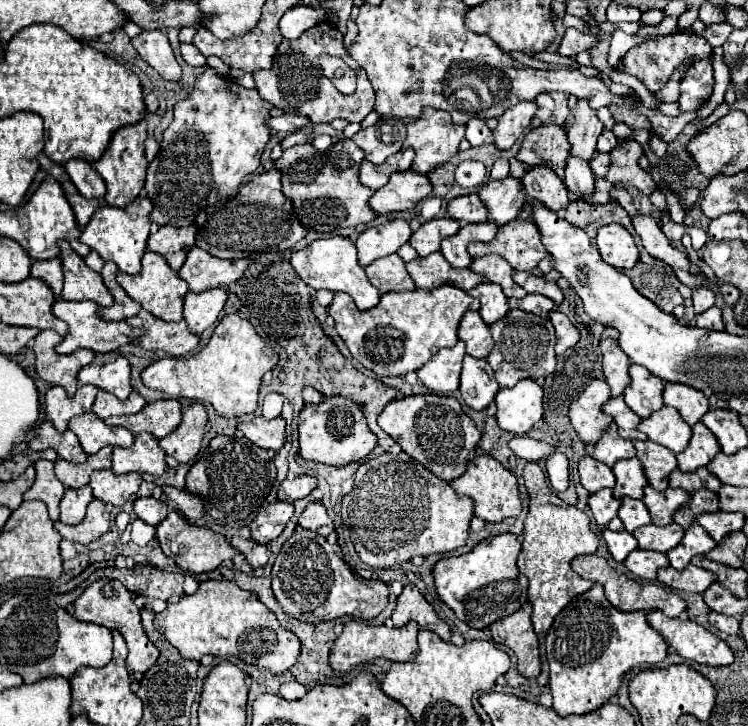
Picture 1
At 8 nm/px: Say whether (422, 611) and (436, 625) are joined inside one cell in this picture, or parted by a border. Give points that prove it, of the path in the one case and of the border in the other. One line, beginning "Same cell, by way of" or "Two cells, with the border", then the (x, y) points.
Same cell, by way of (431, 617)

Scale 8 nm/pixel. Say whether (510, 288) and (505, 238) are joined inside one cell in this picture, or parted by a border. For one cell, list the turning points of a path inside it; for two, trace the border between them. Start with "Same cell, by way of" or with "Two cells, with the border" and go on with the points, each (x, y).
Two cells, with the border (473, 260), (491, 254), (500, 255), (500, 257), (503, 257), (510, 263), (515, 272)

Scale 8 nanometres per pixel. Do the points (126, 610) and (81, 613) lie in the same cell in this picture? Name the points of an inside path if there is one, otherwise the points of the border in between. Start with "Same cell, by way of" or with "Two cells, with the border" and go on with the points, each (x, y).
Same cell, by way of (82, 614)

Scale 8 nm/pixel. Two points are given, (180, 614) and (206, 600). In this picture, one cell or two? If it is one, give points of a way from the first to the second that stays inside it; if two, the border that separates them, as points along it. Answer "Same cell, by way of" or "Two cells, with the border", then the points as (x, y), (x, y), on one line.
Same cell, by way of (192, 614)

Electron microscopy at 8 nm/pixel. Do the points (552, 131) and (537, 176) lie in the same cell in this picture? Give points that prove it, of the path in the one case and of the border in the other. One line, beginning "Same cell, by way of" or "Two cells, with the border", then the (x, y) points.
Two cells, with the border (527, 168), (537, 166), (549, 167), (550, 169), (552, 169), (552, 171), (555, 171), (560, 176), (560, 179), (563, 182), (565, 182)

